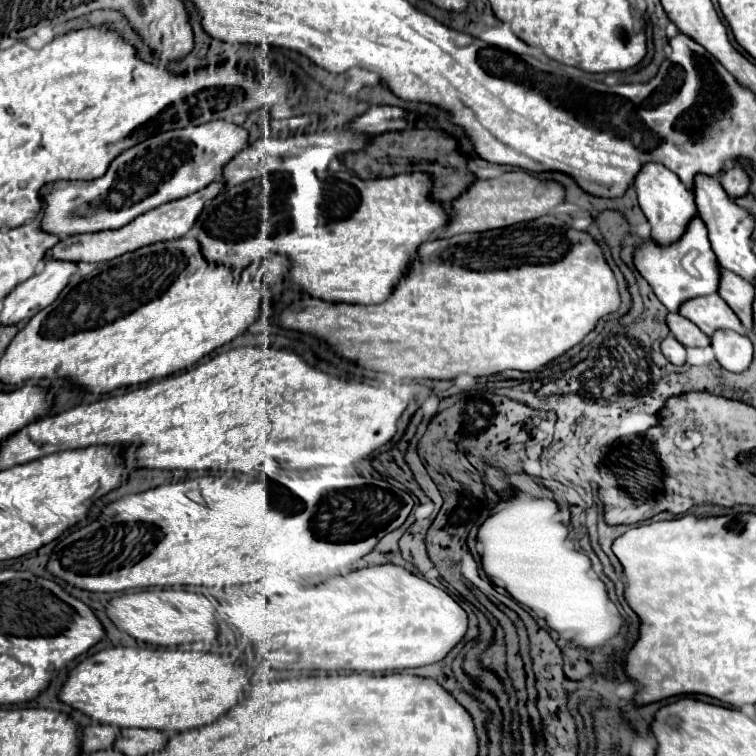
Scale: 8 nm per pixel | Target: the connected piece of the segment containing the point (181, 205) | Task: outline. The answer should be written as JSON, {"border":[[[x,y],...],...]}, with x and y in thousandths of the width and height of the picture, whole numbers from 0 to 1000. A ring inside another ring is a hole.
{"border":[[[280,241],[278,246],[267,249],[265,254],[257,254],[254,259],[238,262],[238,265],[228,265],[222,270],[214,270],[212,275],[204,275],[188,286],[183,286],[180,291],[175,291],[172,296],[167,296],[159,304],[138,304],[138,307],[127,307],[127,310],[108,310],[108,312],[90,312],[82,315],[71,328],[66,328],[66,333],[61,336],[61,344],[87,344],[87,347],[143,347],[151,344],[153,339],[161,339],[167,333],[177,333],[183,328],[190,328],[196,323],[206,323],[212,317],[233,317],[241,315],[251,307],[254,296],[259,294],[262,283],[267,280],[270,270],[275,265],[280,265],[283,259],[288,259],[296,251],[294,241]]]}

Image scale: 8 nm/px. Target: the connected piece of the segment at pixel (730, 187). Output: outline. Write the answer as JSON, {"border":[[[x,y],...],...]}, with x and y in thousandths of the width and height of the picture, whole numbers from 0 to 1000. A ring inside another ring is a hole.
{"border":[[[966,222],[958,235],[955,235],[955,249],[963,254],[963,259],[968,262],[979,262],[989,254],[989,246],[992,246],[992,238],[989,238],[989,230],[981,225],[981,222]]]}

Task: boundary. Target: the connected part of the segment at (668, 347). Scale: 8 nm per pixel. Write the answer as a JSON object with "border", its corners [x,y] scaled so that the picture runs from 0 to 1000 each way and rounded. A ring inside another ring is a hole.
{"border":[[[886,442],[873,452],[873,463],[881,471],[881,476],[889,479],[889,481],[894,481],[894,484],[899,484],[899,481],[907,479],[907,463],[905,463],[905,458],[897,450],[892,450],[892,444],[886,444]]]}

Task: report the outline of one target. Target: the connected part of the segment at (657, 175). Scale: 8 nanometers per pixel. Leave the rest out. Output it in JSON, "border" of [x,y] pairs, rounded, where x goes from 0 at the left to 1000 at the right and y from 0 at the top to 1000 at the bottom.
{"border":[[[862,214],[852,217],[847,230],[841,233],[839,251],[844,257],[847,275],[862,299],[862,317],[868,317],[870,323],[889,323],[892,317],[897,317],[905,310],[910,294],[918,286],[923,286],[918,257],[907,251],[907,246],[899,241],[899,235],[892,228],[886,228],[873,217],[862,217]]]}

